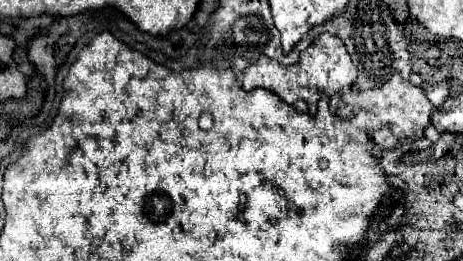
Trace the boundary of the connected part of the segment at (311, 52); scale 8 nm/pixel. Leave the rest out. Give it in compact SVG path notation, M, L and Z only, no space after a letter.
M321 33L317 41L305 49L299 57L297 65L283 67L279 61L263 55L253 63L251 67L245 69L243 73L243 91L253 91L253 89L267 89L273 91L277 97L281 97L285 103L293 105L295 101L305 101L309 107L309 115L317 113L317 103L319 99L333 97L341 93L345 87L351 87L357 77L357 67L351 63L351 57L347 55L347 49L343 47L343 41L331 33Z

